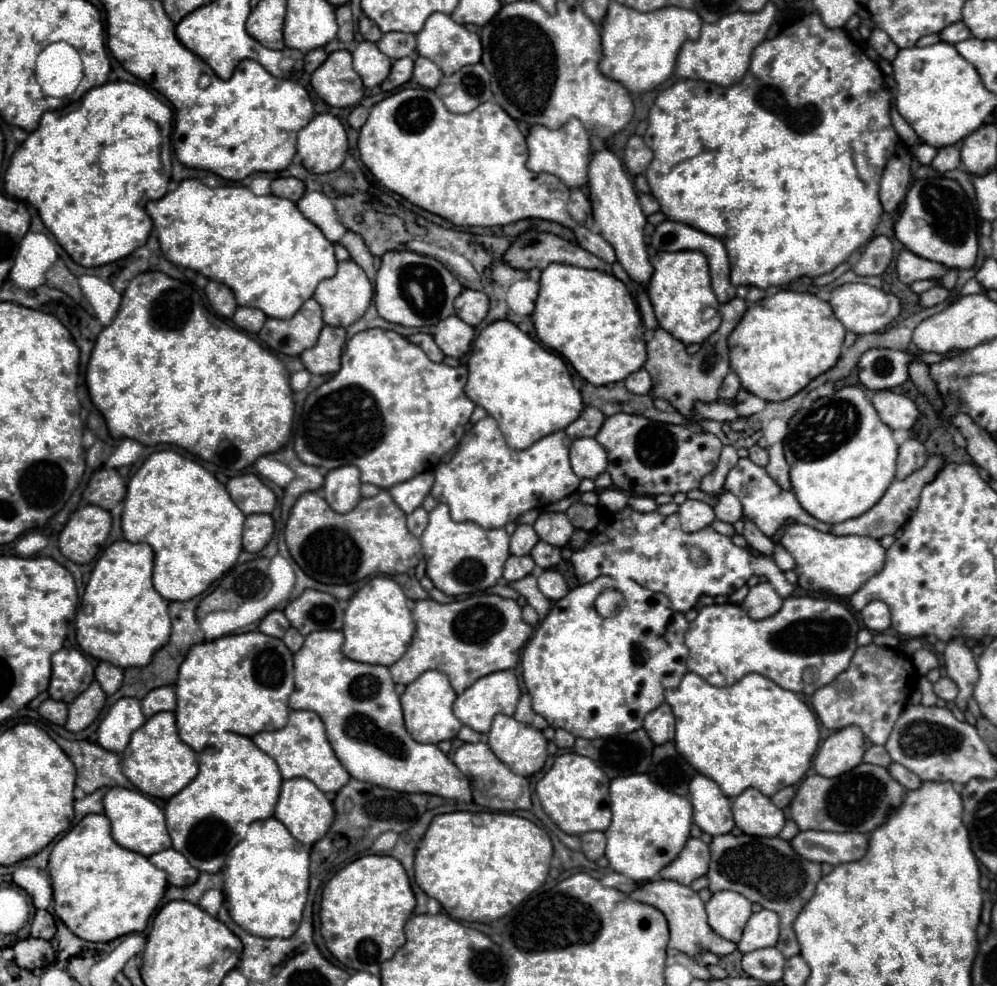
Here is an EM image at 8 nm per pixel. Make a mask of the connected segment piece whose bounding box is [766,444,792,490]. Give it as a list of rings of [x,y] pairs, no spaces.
[[[774,444],[768,450],[768,454],[770,454],[770,462],[766,466],[766,472],[782,490],[790,490],[792,486],[790,486],[790,478],[788,478],[788,464],[782,454],[782,444]]]

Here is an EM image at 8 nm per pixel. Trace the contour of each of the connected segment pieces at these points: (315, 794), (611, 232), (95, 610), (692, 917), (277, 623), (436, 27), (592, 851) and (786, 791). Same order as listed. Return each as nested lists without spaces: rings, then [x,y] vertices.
[[[292,778],[292,780],[284,780],[284,784],[282,784],[274,816],[290,830],[290,834],[298,842],[314,844],[328,832],[328,828],[334,820],[334,808],[332,808],[332,802],[326,798],[326,794],[320,792],[310,780]]]
[[[608,146],[600,150],[592,148],[592,158],[588,166],[588,192],[594,208],[594,222],[600,226],[600,234],[614,246],[618,262],[634,282],[648,284],[652,276],[652,264],[648,262],[644,232],[642,232],[646,224],[646,216],[640,210],[630,174],[624,172],[622,162]]]
[[[118,540],[102,552],[90,574],[75,619],[77,644],[84,654],[98,660],[106,660],[120,668],[146,666],[152,660],[154,652],[169,641],[169,601],[166,602],[152,586],[152,564],[154,564],[154,552],[148,544],[132,544],[126,540]]]
[[[658,878],[658,880],[652,880],[652,882],[638,884],[628,896],[632,900],[638,900],[638,902],[644,902],[644,904],[650,904],[650,906],[658,908],[666,916],[668,926],[670,926],[670,942],[668,942],[670,948],[674,948],[678,952],[684,952],[688,956],[696,956],[702,950],[710,950],[710,952],[714,952],[718,956],[724,956],[724,954],[730,954],[730,952],[736,950],[734,942],[722,940],[720,936],[716,936],[710,930],[708,920],[706,920],[704,902],[700,900],[698,892],[694,892],[690,886]]]
[[[272,610],[272,612],[268,612],[268,614],[262,618],[258,630],[260,630],[262,634],[274,636],[274,638],[282,638],[288,628],[290,628],[290,622],[286,620],[284,612],[282,612],[282,610]]]
[[[432,14],[424,28],[416,34],[418,38],[418,54],[424,58],[430,58],[432,62],[436,62],[436,66],[440,66],[440,70],[448,76],[454,74],[456,70],[460,70],[462,66],[468,64],[476,64],[480,62],[480,54],[482,54],[482,46],[480,46],[480,36],[476,32],[470,32],[466,26],[454,22],[448,14]]]
[[[586,832],[580,838],[582,838],[582,852],[586,854],[588,860],[598,860],[600,856],[604,856],[606,848],[604,832]]]
[[[788,786],[788,788],[782,788],[780,792],[776,792],[776,794],[772,796],[772,802],[776,802],[776,806],[780,806],[780,810],[784,810],[784,808],[790,804],[792,796],[794,796],[794,788]]]

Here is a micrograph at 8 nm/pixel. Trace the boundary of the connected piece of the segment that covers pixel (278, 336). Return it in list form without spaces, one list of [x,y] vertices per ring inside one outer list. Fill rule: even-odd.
[[[310,298],[288,320],[268,318],[268,322],[262,326],[258,336],[264,344],[268,344],[276,352],[288,356],[300,356],[300,352],[316,344],[322,326],[324,322],[322,322],[320,306],[314,298]]]

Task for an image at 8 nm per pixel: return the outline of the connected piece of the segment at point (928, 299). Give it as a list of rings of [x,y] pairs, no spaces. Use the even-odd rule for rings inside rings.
[[[934,286],[930,290],[926,290],[924,294],[920,294],[920,304],[922,306],[936,306],[940,302],[944,302],[948,298],[948,290],[946,288],[940,288],[940,286]]]

